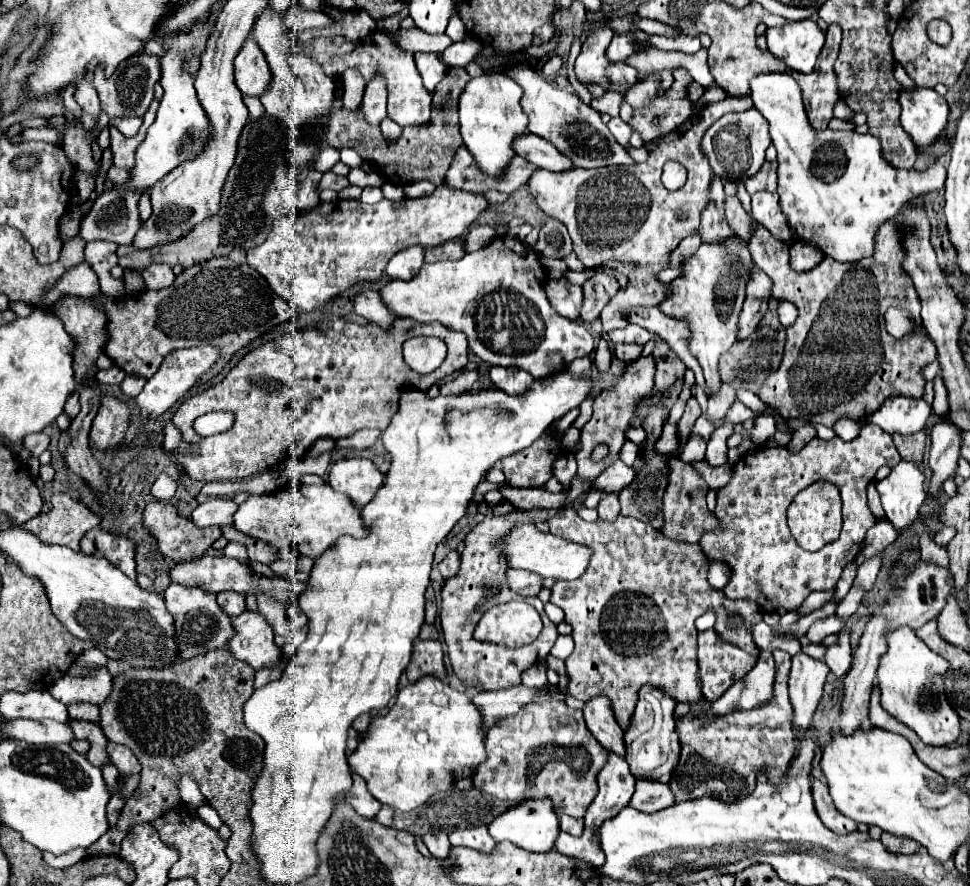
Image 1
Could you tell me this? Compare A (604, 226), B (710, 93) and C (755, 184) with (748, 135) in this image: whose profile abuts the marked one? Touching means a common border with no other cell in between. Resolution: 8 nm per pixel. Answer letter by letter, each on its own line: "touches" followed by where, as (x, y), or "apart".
A: touches (705, 156)
B: apart
C: touches (756, 171)

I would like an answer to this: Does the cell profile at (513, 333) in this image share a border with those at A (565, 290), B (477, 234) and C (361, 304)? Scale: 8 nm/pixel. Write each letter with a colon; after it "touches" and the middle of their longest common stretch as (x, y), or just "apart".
A: touches (554, 307)
B: touches (480, 247)
C: touches (386, 305)

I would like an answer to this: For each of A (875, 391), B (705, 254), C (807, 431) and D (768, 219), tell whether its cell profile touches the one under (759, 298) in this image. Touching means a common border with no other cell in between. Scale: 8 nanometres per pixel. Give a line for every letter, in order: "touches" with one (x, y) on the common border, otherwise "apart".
A: touches (766, 276)
B: touches (743, 302)
C: apart
D: apart

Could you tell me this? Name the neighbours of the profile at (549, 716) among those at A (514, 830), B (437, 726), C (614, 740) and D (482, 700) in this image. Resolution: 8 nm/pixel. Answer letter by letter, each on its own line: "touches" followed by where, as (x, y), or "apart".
A: touches (542, 799)
B: touches (485, 753)
C: touches (591, 733)
D: touches (517, 712)

